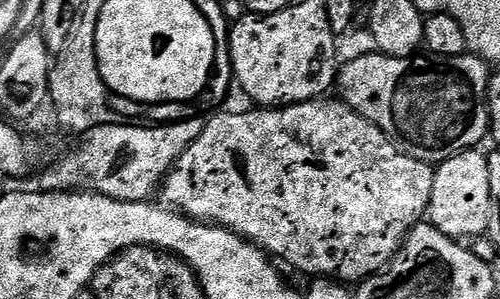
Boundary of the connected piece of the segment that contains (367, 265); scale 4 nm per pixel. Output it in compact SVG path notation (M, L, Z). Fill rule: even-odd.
M320 97L309 103L293 103L290 107L251 109L255 111L247 111L244 115L215 115L211 120L208 118L204 122L202 133L192 141L189 149L185 149L182 157L167 172L167 177L161 184L161 196L163 195L164 199L162 202L189 219L206 221L208 224L225 227L228 231L243 236L247 242L254 243L268 256L276 260L284 259L289 266L304 271L307 277L336 277L341 281L352 281L351 279L362 281L382 271L399 252L404 239L416 223L428 214L435 167L399 151L400 144L392 136L384 133L365 117L361 117L353 108L341 101L330 103L329 100L330 98Z

